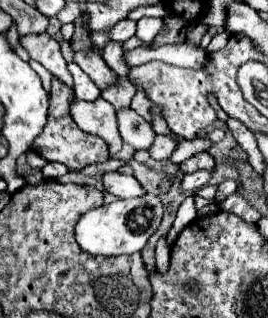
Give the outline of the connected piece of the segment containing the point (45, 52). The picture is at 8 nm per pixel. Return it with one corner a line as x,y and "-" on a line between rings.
30,34
30,36
22,36
20,44
26,48
26,52
30,54
32,60
40,62
50,74
54,74
58,80
62,80
64,84
72,86
72,76
66,68
66,60
62,58
60,52
60,44
50,36
50,34

